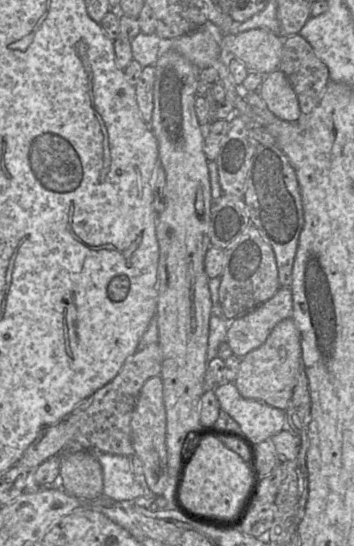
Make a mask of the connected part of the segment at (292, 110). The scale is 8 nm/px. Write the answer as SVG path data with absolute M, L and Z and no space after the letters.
M282 71L265 75L257 92L278 119L292 122L300 118L297 95Z

